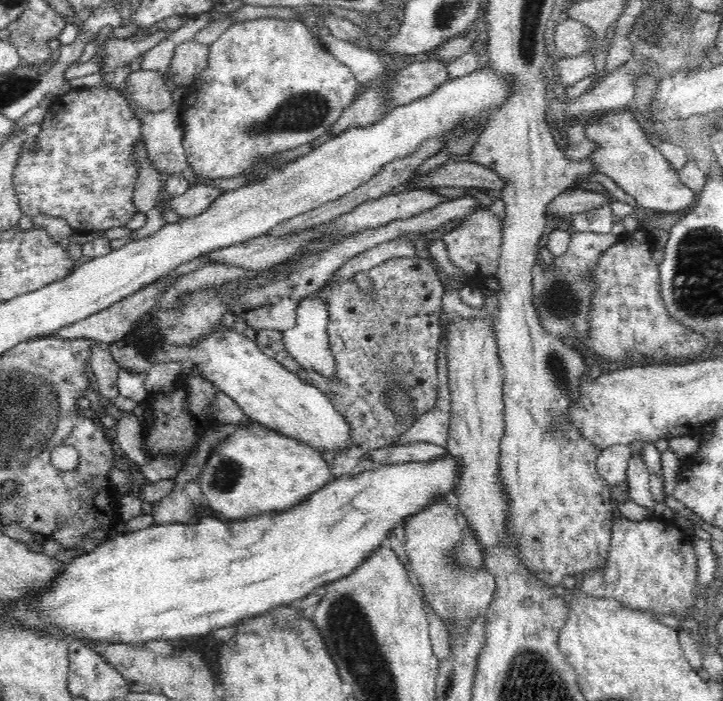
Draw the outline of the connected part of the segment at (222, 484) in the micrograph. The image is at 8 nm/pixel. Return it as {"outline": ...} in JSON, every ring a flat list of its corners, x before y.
{"outline":[[256,422,248,424,247,427,239,425,232,436,225,438,210,455,208,462,204,465,204,470,201,470,198,476,202,492,207,498,206,504,228,520,246,520,246,518,260,516,266,512,290,510,298,506,302,500,306,500,310,494,324,488,326,482,330,480,333,478,328,463,315,448,294,437,274,432]]}

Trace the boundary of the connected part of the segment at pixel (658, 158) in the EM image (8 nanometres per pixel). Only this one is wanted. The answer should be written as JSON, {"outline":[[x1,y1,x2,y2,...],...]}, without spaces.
{"outline":[[632,105,601,115,590,115,585,135,590,142,598,144,588,158,595,164,597,172,610,176,640,206,674,213,684,211,694,202,695,192,680,181,678,171,662,155,660,149,652,146]]}

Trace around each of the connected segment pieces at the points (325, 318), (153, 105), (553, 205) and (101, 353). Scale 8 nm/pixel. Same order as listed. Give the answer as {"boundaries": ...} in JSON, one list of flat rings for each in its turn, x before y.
{"boundaries":[[[316,294,300,300,296,309,296,325,286,332,282,332,284,348,289,355,306,370,320,372,326,378,332,378,336,374,336,359,330,349,330,338,328,337,329,326,329,302,317,298]],[[138,70,131,72,125,80,129,97,135,105,157,114,166,112,174,101,172,93,165,85,162,73,158,70]],[[570,188,547,206,547,216,557,220,561,217,570,219,574,214,586,212,610,202,608,198,612,196,608,192,606,194,608,197,594,191]],[[97,341,91,350,89,362,98,382,100,397,114,401,119,396,117,380,121,366,112,357,109,345]]]}

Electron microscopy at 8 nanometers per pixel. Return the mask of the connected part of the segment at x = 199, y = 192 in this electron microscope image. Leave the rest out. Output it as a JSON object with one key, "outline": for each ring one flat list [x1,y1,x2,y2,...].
{"outline":[[204,184,190,186,184,194,170,198,169,207,180,217,190,218,202,214,214,200,216,200,222,190]]}

